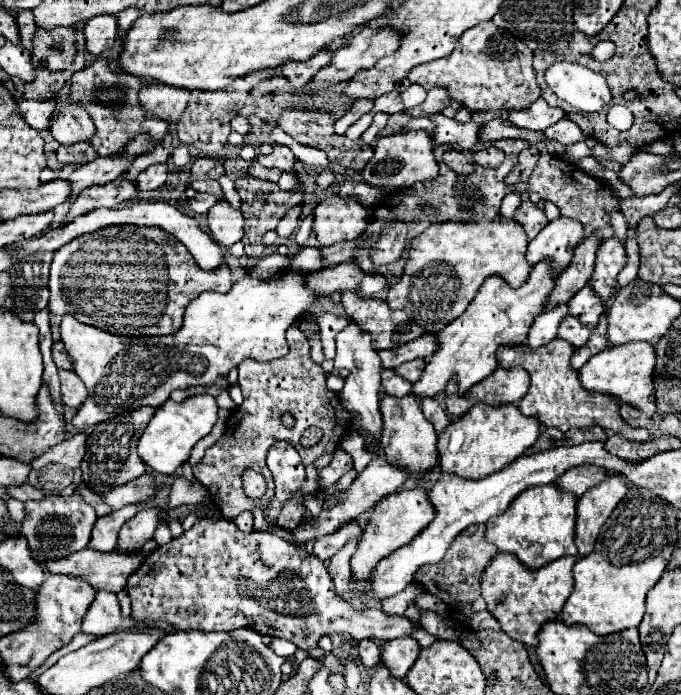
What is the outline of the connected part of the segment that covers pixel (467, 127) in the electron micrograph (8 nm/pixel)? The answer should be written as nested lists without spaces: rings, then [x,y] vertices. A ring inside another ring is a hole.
[[[442,113],[432,115],[430,121],[434,123],[434,131],[430,133],[434,145],[458,145],[460,149],[472,149],[478,143],[478,131],[482,125],[476,121],[462,125]]]

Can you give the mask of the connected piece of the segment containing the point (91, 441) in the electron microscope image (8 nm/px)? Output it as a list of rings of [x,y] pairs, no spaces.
[[[140,407],[138,411],[112,417],[86,431],[88,439],[86,439],[86,455],[82,461],[82,479],[90,491],[104,495],[108,493],[108,489],[114,489],[116,485],[126,485],[128,481],[146,473],[146,465],[140,461],[136,445],[152,415],[154,415],[152,407]]]

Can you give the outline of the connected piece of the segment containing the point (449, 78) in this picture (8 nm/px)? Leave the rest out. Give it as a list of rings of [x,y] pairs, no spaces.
[[[484,21],[464,31],[450,57],[414,67],[408,79],[410,83],[420,83],[426,91],[432,87],[444,87],[456,103],[468,109],[528,109],[532,101],[540,99],[540,85],[536,83],[532,57],[532,51],[520,39],[506,37],[492,21]]]

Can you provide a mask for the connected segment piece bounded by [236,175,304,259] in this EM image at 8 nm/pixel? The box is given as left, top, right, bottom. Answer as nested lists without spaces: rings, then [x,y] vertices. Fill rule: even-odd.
[[[242,175],[236,179],[236,191],[240,195],[242,201],[242,213],[246,219],[246,233],[242,237],[242,243],[246,247],[246,255],[248,257],[262,257],[264,251],[264,243],[262,237],[266,231],[276,229],[278,221],[284,217],[284,213],[300,203],[304,203],[304,185],[298,185],[298,191],[282,191],[278,187],[278,183],[270,183],[270,181],[262,181],[262,179],[254,179],[250,175]]]

